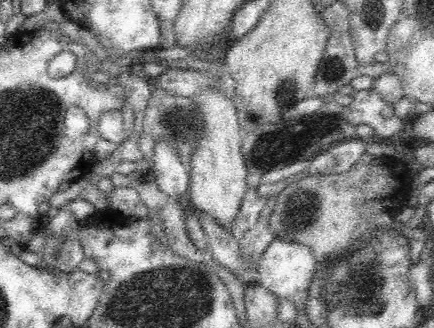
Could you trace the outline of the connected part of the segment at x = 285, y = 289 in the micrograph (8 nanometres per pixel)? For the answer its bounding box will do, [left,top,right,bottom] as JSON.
[258,237,318,312]

